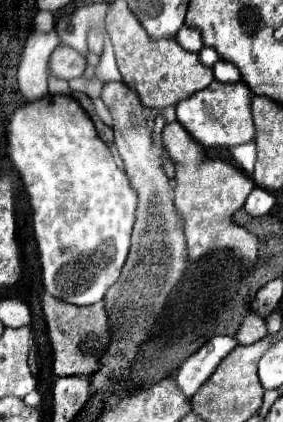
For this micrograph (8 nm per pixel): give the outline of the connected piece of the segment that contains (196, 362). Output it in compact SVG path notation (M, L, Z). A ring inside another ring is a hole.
M213 336L207 344L203 344L193 356L189 356L181 368L177 370L177 386L179 390L191 398L205 380L215 372L219 362L237 346L237 340L231 336Z

